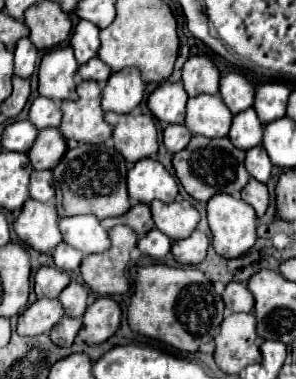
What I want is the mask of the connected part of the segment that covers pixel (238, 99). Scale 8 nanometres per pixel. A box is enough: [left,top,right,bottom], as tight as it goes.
[220,73,254,115]

